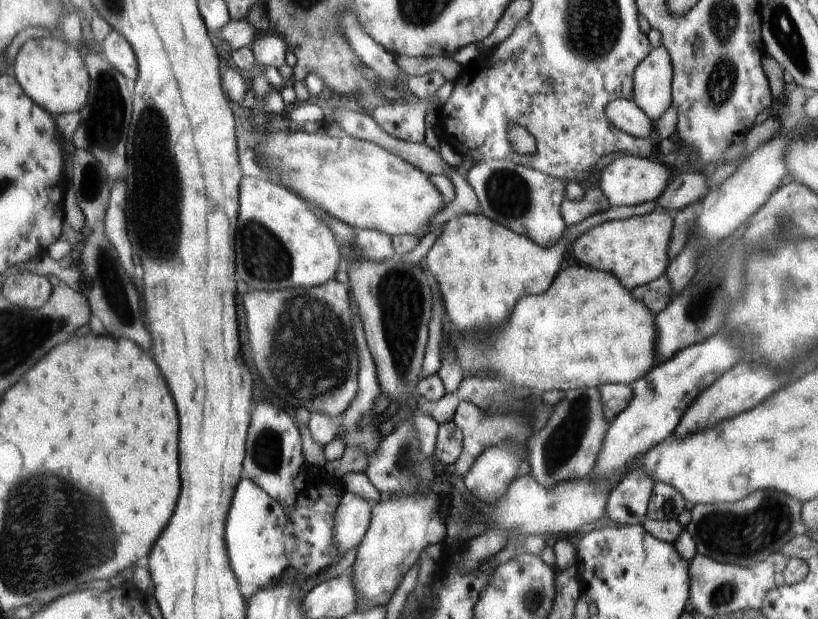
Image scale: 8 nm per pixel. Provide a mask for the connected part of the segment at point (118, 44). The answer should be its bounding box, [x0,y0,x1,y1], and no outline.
[98,31,137,82]

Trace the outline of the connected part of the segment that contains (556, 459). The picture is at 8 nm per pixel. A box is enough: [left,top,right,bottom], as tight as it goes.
[525,389,610,489]

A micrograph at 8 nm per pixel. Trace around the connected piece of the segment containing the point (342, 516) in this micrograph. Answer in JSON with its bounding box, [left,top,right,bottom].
[335,491,372,556]

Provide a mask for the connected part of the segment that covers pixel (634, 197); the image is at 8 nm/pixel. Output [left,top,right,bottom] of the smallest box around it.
[599,155,668,206]

